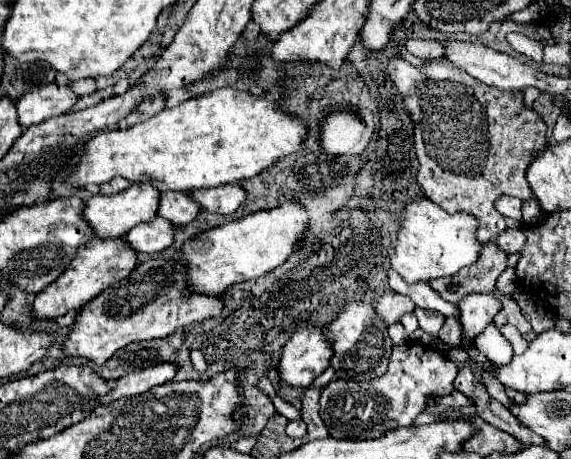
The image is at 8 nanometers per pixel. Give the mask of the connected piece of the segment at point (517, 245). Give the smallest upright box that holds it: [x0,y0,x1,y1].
[496,229,526,255]

